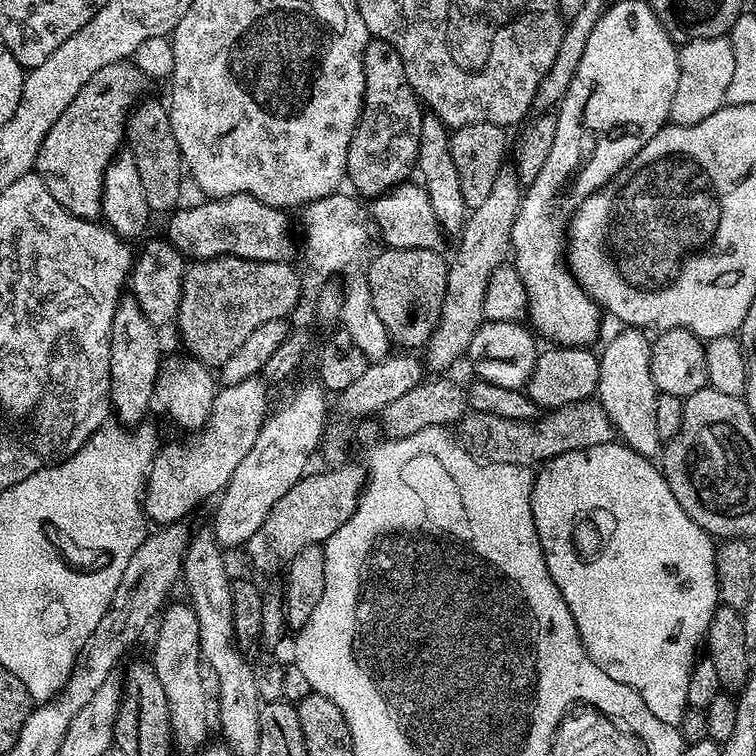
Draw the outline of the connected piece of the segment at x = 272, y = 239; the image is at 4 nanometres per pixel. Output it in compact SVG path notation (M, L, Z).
M244 192L223 198L208 198L203 202L205 204L196 204L193 208L181 207L170 216L172 221L168 224L167 239L185 257L197 261L212 260L216 256L237 256L282 264L291 261L291 256L298 252L288 233L288 220L284 217L287 215L281 209L263 204Z

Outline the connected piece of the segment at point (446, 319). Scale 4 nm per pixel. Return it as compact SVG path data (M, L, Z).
M506 164L495 176L490 194L482 205L474 208L464 223L457 243L456 254L448 265L446 293L442 300L438 326L425 344L422 358L427 369L434 374L442 374L454 362L462 360L474 334L484 322L486 286L490 274L498 265L505 263L511 253L513 224L523 197L522 181L515 167Z

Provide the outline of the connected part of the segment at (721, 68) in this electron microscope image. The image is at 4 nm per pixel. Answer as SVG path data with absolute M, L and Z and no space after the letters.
M715 36L683 45L679 54L678 90L674 90L670 120L674 124L694 126L702 122L702 118L710 118L710 114L724 107L726 90L729 89L730 80L734 75L734 53L728 38Z

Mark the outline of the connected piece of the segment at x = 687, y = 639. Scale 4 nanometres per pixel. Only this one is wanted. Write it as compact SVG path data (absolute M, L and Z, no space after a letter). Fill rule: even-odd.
M611 442L558 454L539 469L541 472L535 473L532 482L532 517L534 526L538 530L538 542L542 546L542 554L546 558L546 570L550 570L550 578L554 580L554 586L558 586L570 610L586 654L598 667L606 670L606 674L610 674L614 682L634 689L642 698L642 702L650 706L651 712L657 718L662 718L662 722L680 726L683 725L684 711L688 712L690 708L686 698L686 685L690 683L690 674L698 659L696 647L699 644L701 647L712 621L712 615L721 603L720 579L716 577L717 545L713 537L703 532L698 522L694 522L690 514L686 514L686 510L678 506L678 498L674 498L674 490L670 490L663 471L652 464L655 463L652 463L649 457L638 455L634 450L625 447L622 442ZM680 600L692 600L692 620L688 616L680 616Z

